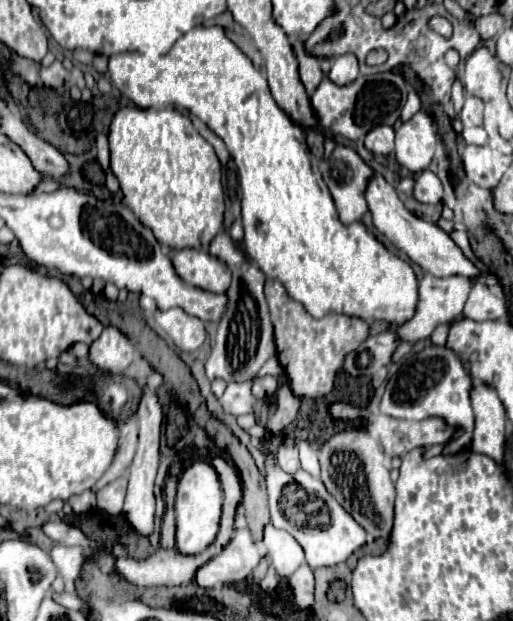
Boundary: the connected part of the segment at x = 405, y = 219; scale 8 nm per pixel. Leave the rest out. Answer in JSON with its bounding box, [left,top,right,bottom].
[366,176,482,278]

